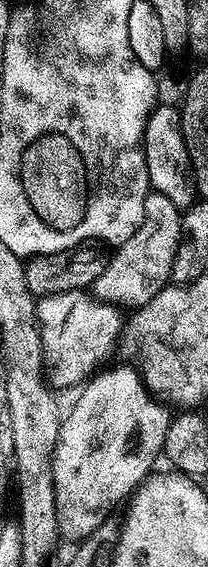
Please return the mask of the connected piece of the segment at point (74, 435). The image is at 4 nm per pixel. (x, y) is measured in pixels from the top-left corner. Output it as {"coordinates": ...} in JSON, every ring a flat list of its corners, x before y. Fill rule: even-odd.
{"coordinates":[[110,368,89,377,70,413,67,411,61,417,54,452,55,506,59,533,71,542,93,537,97,528,109,518,110,511,151,475,150,467,163,455,165,435,172,419,171,409,152,395,141,375,131,368]]}

